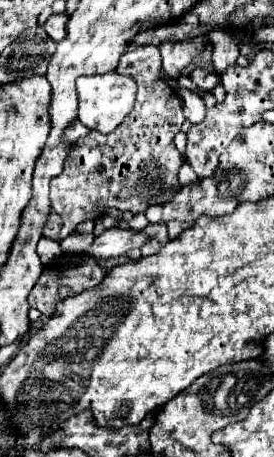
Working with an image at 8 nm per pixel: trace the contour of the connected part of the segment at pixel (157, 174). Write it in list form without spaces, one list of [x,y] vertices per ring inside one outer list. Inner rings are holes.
[[[145,45],[125,53],[117,73],[127,73],[135,79],[135,107],[113,133],[99,135],[91,131],[87,137],[73,143],[63,173],[51,181],[51,215],[43,237],[61,241],[73,233],[75,225],[81,221],[99,219],[107,207],[131,211],[133,215],[145,213],[147,207],[165,205],[181,191],[177,171],[185,159],[177,153],[173,139],[180,132],[185,117],[178,94],[163,79],[159,47]],[[127,145],[133,147],[133,155]]]

